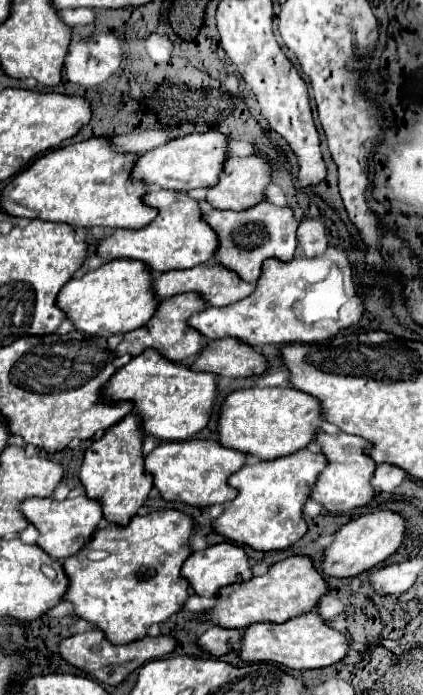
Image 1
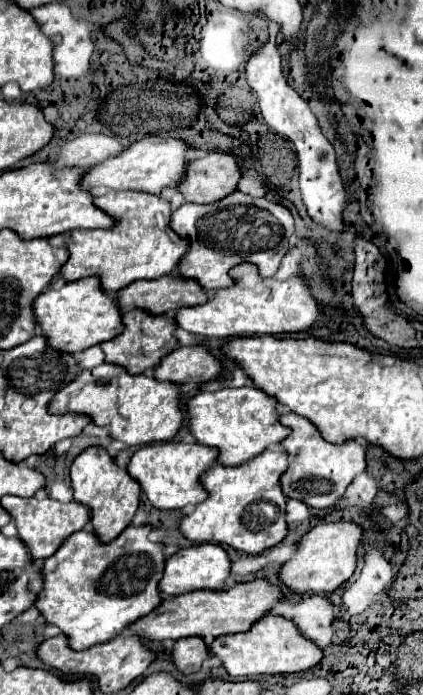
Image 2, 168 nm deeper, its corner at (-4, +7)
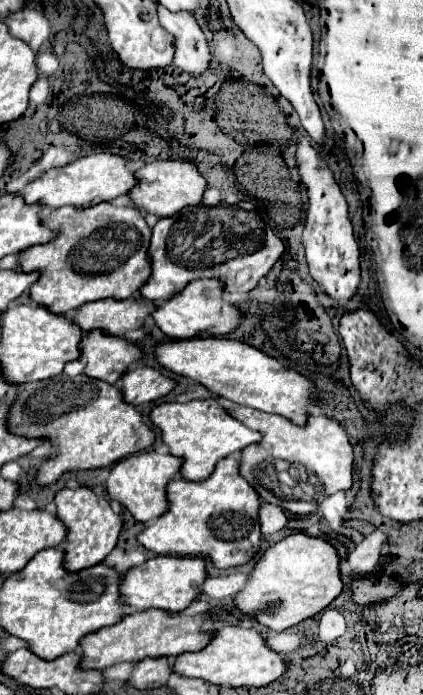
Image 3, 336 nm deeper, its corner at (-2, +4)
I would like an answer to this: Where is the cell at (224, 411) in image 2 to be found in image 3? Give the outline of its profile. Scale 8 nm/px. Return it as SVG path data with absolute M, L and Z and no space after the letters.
M213 398L191 400L185 404L163 402L149 412L149 420L151 426L159 432L163 444L169 448L169 454L183 460L179 474L191 482L205 480L205 476L213 472L213 464L217 464L217 460L233 452L241 452L245 446L261 440L259 432L245 428L245 424L241 424L239 420L233 420Z

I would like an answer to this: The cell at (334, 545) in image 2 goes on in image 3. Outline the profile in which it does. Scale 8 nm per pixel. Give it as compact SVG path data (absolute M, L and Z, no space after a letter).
M293 532L259 554L245 588L233 596L233 604L241 614L257 620L261 626L281 632L325 610L341 594L341 588L343 582L339 574L339 554L335 552L335 548L321 538L313 538L303 532Z

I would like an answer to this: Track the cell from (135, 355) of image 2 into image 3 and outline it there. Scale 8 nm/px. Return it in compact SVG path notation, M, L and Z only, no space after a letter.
M89 332L79 344L79 362L85 364L83 374L89 378L117 384L121 372L141 358L141 350L123 338L105 336L103 332Z

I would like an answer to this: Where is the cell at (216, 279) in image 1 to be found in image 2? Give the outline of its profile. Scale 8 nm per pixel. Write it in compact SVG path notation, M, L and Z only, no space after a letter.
M177 273L155 281L135 281L117 291L117 301L123 311L145 307L155 315L173 313L181 307L205 303L207 299L209 293L199 285L199 281L181 275L177 277Z

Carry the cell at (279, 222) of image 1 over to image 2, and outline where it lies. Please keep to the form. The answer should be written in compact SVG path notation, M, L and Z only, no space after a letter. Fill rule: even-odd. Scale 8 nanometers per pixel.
M235 191L231 197L225 197L223 201L217 201L213 205L181 205L171 215L171 227L175 229L175 233L191 237L191 253L183 257L183 265L179 265L177 271L183 277L197 279L205 289L217 291L233 285L229 271L243 261L255 263L259 267L259 273L267 277L275 275L281 259L289 249L289 237L295 231L295 219L291 211L281 203ZM267 239L273 241L267 243Z

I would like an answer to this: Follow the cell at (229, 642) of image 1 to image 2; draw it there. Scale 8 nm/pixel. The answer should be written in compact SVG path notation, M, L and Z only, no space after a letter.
M185 637L179 639L173 647L173 661L179 671L195 673L201 669L203 661L211 657L209 643L203 637Z

